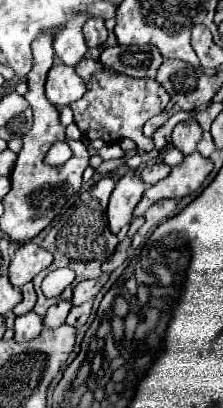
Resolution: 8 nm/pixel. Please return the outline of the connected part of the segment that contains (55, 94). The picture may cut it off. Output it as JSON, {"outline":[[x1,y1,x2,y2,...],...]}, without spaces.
{"outline":[[54,65,46,79,46,97,56,107,66,107,86,93,84,81,78,77,74,67,70,65]]}

